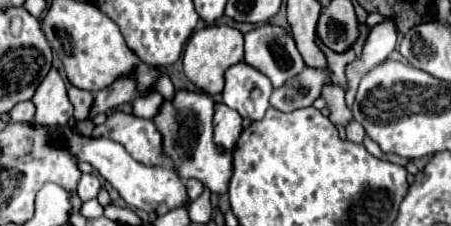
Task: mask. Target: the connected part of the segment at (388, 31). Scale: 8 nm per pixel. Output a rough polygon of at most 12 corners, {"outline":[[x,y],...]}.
{"outline":[[396,17],[368,27],[362,53],[346,65],[345,101],[360,79],[388,59],[398,41]]}

